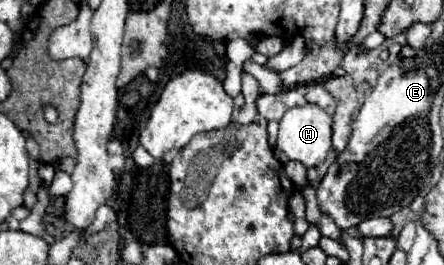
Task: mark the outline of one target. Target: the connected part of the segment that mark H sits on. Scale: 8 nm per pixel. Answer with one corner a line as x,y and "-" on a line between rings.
315,104
289,108
279,120
277,148
283,150
289,160
297,160
307,168
321,164
331,150
331,116

